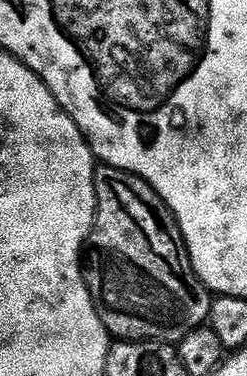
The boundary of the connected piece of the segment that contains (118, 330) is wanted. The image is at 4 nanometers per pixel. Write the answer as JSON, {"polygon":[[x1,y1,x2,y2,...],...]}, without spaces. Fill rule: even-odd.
{"polygon":[[104,164,97,166,97,215,93,221,93,245,97,248,97,270,101,273,101,294,99,290,99,309,101,319,105,329,109,331,114,339,126,342,167,342,170,344,180,343,182,338,186,338,191,332,195,332,199,327,206,325,209,320,209,313,213,307,214,295,199,280,195,268,191,264,189,249,185,246,185,237,179,228,177,218,169,210,169,205,137,174,128,174,126,170,120,170,114,166]]}

